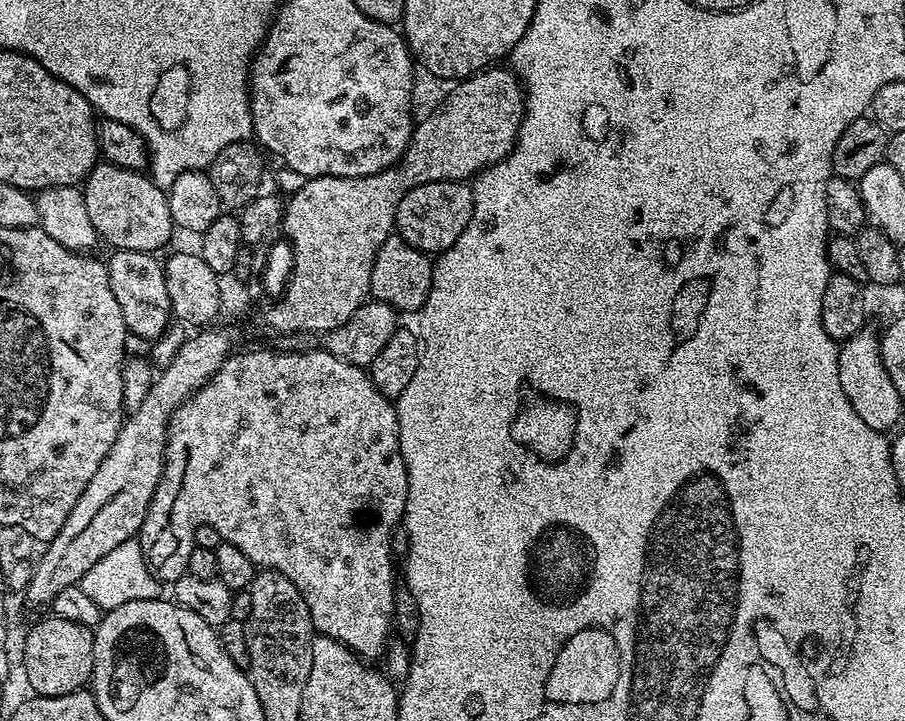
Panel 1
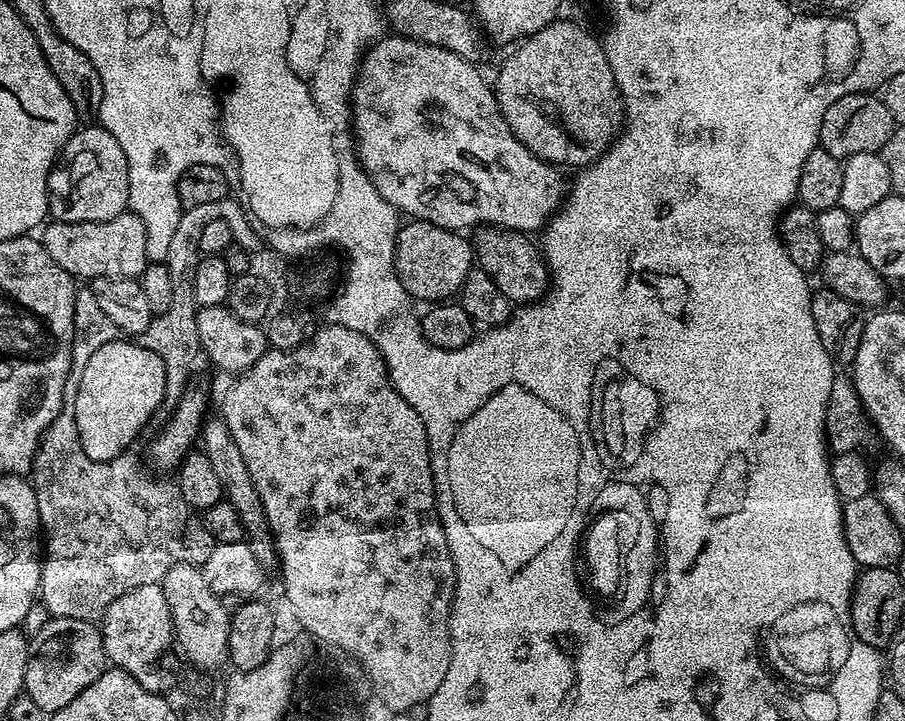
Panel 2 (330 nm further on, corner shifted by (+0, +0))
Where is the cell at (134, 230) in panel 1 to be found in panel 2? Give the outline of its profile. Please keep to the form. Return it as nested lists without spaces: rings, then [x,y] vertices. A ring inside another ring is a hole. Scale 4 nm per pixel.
[[[80,126],[73,132],[48,176],[48,211],[52,220],[106,222],[128,208],[128,163],[118,138],[99,126]]]

